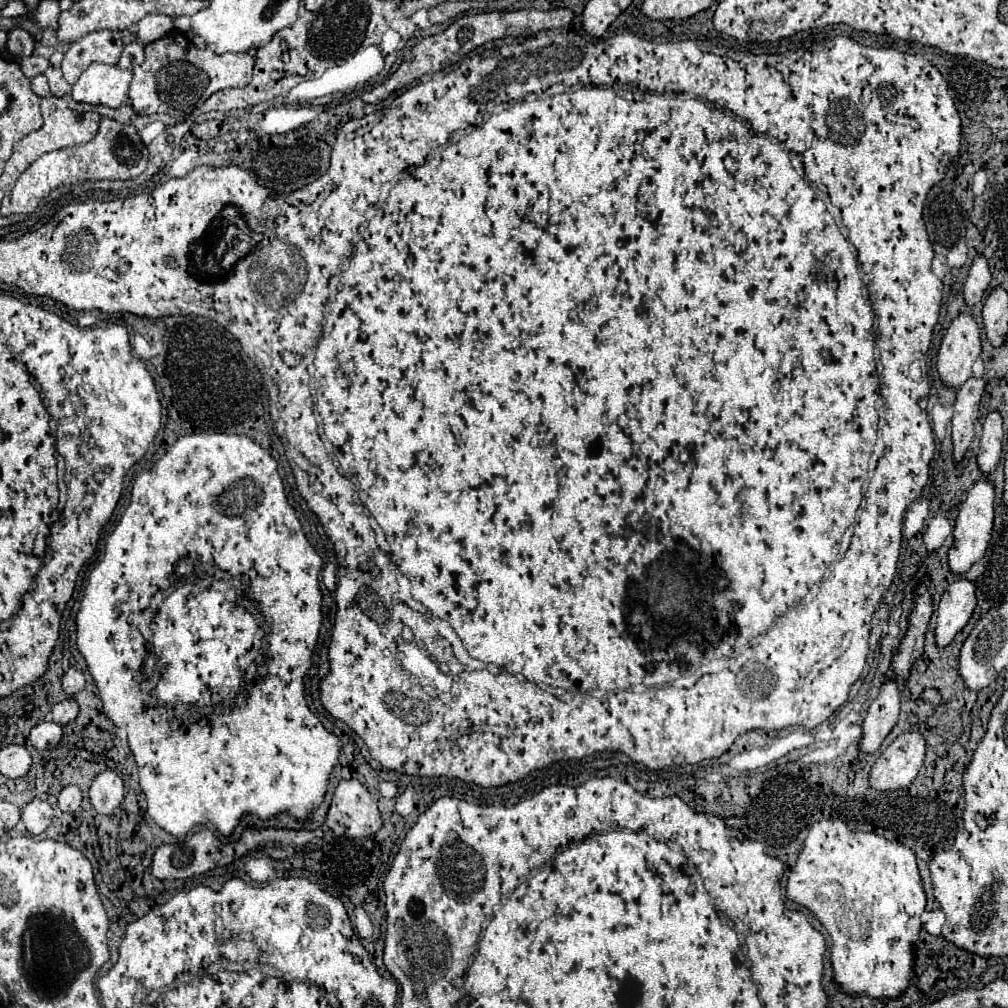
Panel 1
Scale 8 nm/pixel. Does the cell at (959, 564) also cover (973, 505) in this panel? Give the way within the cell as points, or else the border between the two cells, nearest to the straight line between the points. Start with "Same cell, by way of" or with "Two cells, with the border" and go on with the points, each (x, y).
Same cell, by way of (966, 535)

